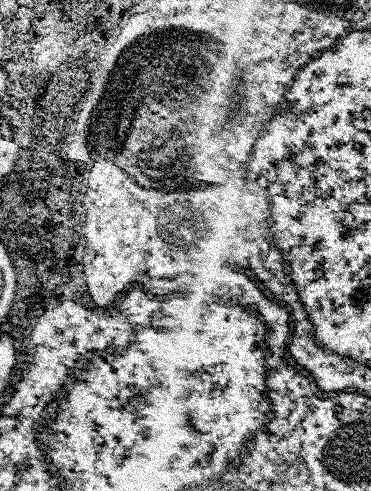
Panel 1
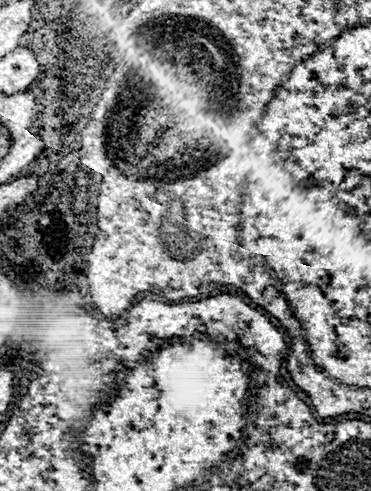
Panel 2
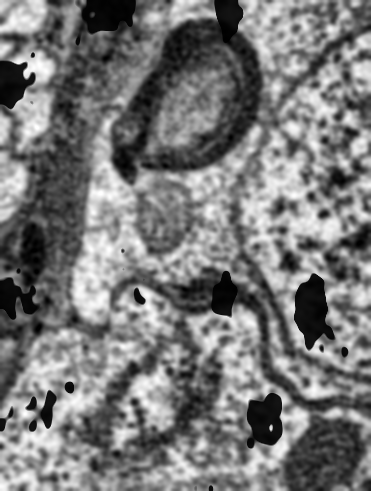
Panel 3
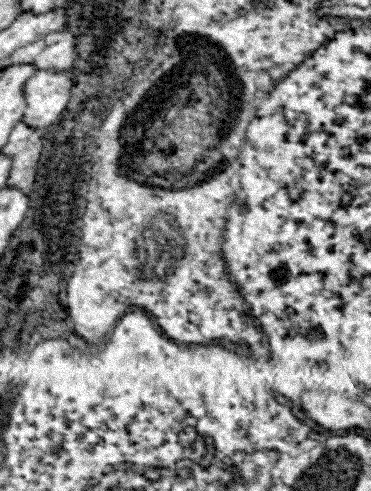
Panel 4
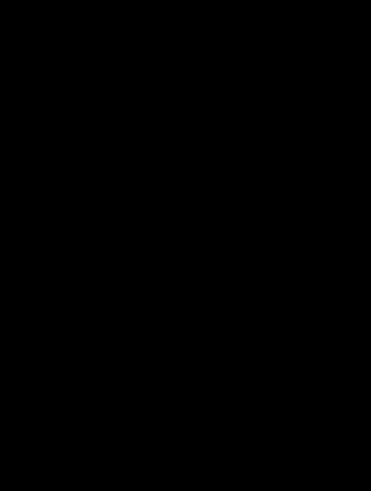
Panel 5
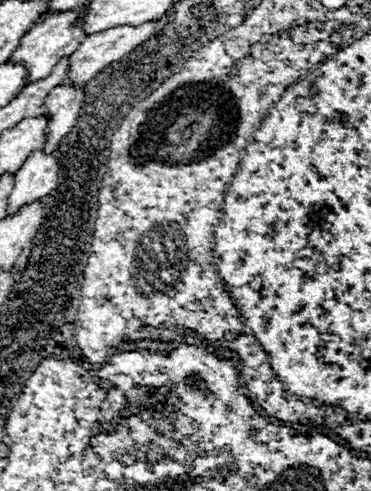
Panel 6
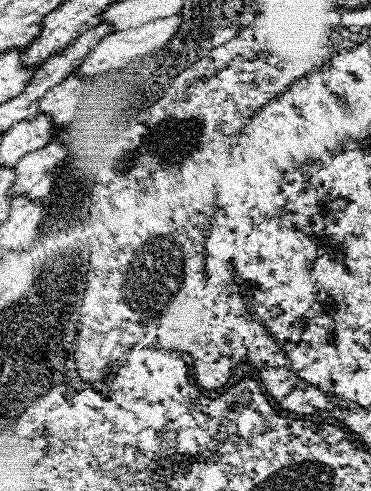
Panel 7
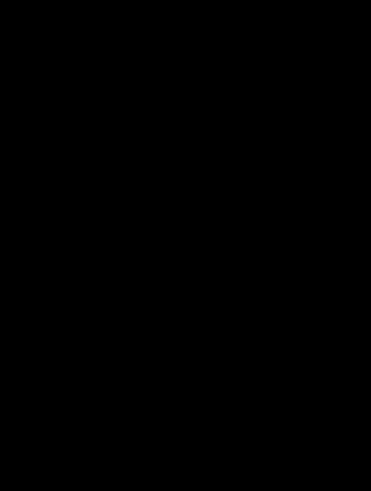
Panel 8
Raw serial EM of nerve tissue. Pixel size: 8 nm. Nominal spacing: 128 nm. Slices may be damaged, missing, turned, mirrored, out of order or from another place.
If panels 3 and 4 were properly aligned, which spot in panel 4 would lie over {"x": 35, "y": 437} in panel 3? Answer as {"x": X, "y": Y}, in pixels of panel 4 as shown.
{"x": 50, "y": 434}

